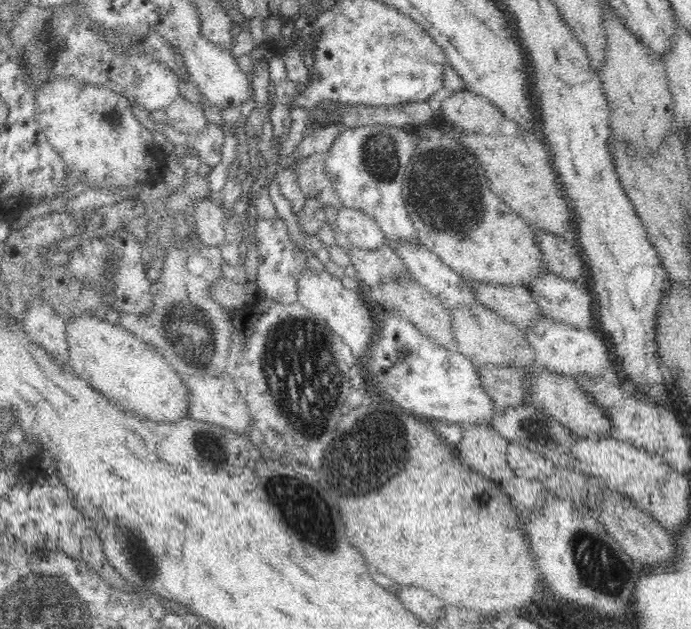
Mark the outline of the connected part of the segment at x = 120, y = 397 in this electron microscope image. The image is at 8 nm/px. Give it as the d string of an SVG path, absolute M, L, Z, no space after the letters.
M74 316L66 324L70 366L76 375L88 382L93 389L114 401L120 409L130 411L140 418L176 422L182 417L188 417L190 402L188 387L183 383L182 375L172 368L167 358L151 342L103 318Z

